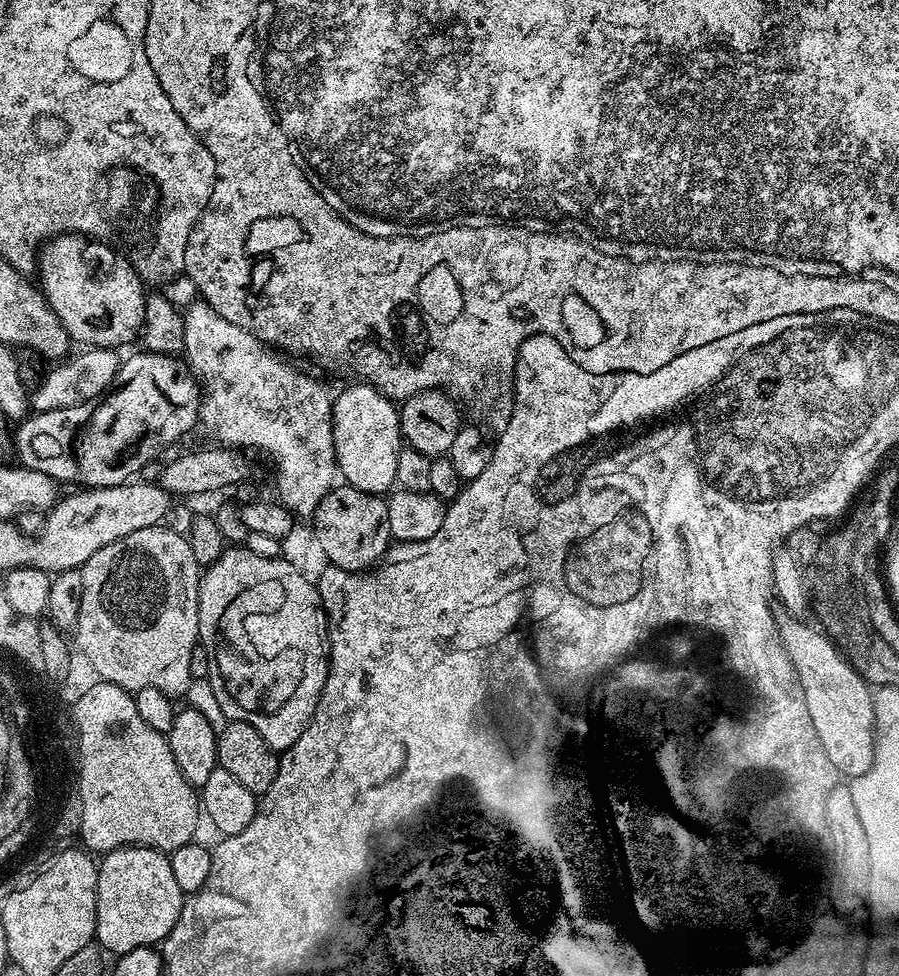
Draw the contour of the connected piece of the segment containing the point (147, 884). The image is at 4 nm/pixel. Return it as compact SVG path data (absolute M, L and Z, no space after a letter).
M129 846L116 848L113 852L105 852L98 864L95 943L108 954L119 954L159 945L178 922L178 914L182 914L185 899L185 892L180 889L174 879L174 873L170 871L168 856L160 849Z

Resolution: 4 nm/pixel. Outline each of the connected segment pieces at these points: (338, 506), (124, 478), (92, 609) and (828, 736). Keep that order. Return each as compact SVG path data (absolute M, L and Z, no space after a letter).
M337 486L316 507L310 527L326 552L329 564L347 572L367 572L375 569L393 539L387 521L388 501L384 496L366 494L357 488Z
M139 351L121 363L114 382L95 400L49 412L33 411L19 421L14 428L14 448L16 444L19 463L57 482L69 480L76 484L72 486L109 488L129 483L146 462L160 460L175 440L182 439L192 427L197 427L202 389L187 363L176 356Z
M157 526L146 530L134 530L134 534L126 534L126 538L118 538L118 542L110 542L110 546L102 546L98 554L94 554L80 569L82 574L82 600L78 610L78 622L74 629L76 635L75 647L80 647L82 655L88 659L88 664L97 672L99 679L106 684L117 684L118 687L135 694L143 688L162 690L170 698L183 697L188 685L193 679L190 674L190 662L193 653L197 651L200 631L198 630L198 590L202 567L195 561L194 553L188 544L187 536L180 536L174 529L167 526Z
M800 618L787 619L779 621L780 640L798 674L802 694L806 694L806 710L810 710L810 722L814 722L826 758L830 758L841 777L855 778L866 774L874 762L876 749L873 689L819 627L811 628Z

